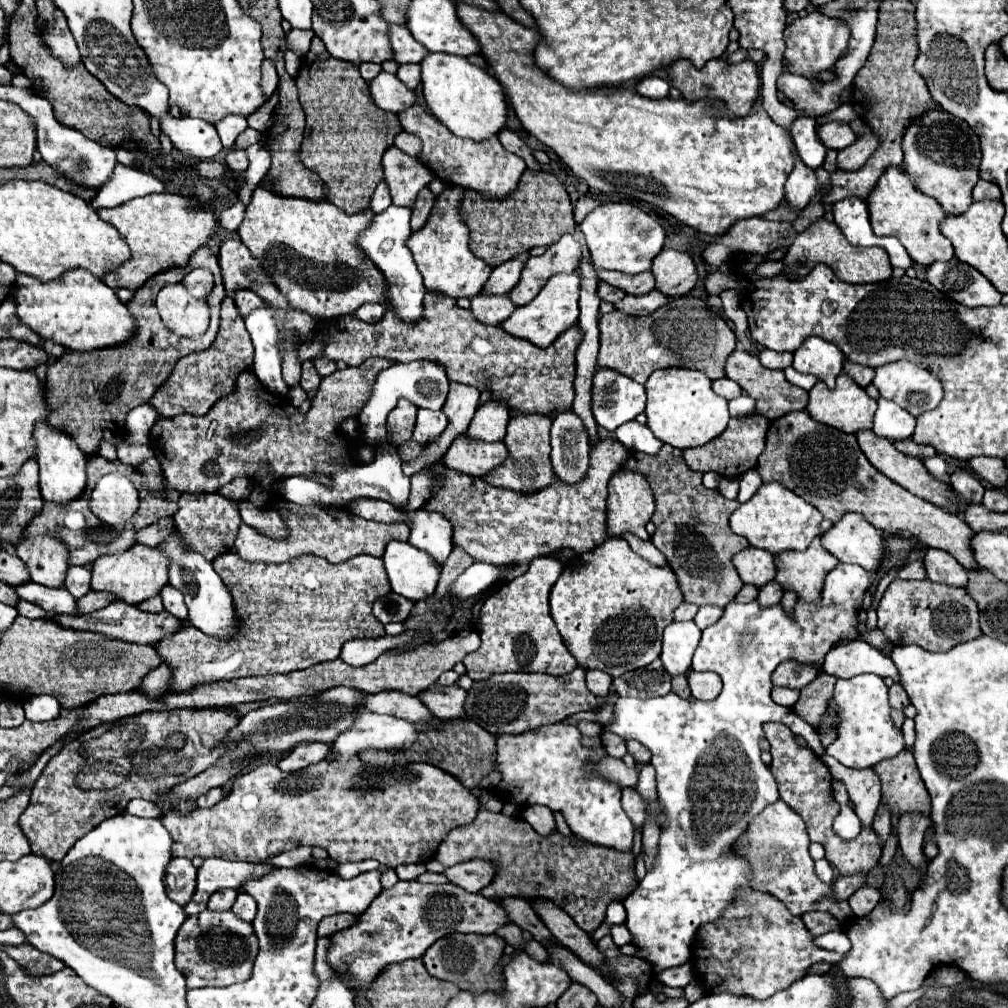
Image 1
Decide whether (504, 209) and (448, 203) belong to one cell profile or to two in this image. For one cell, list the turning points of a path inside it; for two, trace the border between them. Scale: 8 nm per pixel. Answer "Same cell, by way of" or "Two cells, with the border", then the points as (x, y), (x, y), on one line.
Two cells, with the border (464, 189), (462, 201), (459, 203), (459, 215), (462, 217), (463, 223), (466, 223), (466, 226), (469, 228), (468, 245)

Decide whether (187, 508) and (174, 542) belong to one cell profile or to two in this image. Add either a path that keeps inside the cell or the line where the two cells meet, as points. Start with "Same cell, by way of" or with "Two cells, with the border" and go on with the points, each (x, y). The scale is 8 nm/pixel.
Two cells, with the border (174, 526), (178, 527), (182, 536), (184, 536), (187, 543), (195, 551), (202, 553), (206, 560), (212, 563)

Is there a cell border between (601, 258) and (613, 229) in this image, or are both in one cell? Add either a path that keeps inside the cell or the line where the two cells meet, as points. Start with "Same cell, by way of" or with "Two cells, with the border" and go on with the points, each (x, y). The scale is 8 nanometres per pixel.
Same cell, by way of (601, 252)

